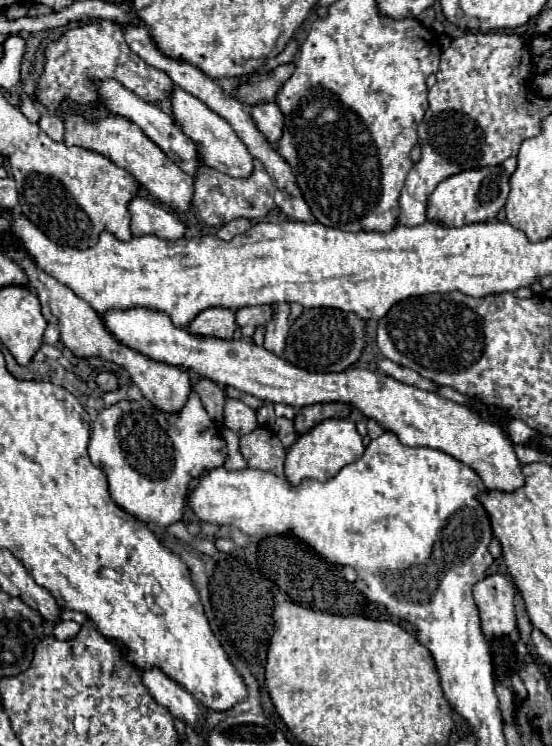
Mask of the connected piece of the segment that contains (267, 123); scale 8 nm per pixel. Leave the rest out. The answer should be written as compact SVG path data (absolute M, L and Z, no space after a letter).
M261 103L251 109L251 117L257 123L257 129L265 135L265 139L275 145L283 133L283 113L277 103Z

